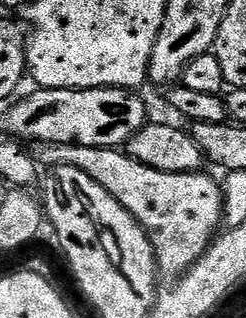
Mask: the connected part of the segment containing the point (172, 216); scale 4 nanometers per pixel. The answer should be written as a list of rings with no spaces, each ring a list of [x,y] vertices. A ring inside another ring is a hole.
[[[42,144],[37,147],[36,158],[46,168],[71,166],[92,176],[100,188],[111,194],[148,231],[159,271],[163,275],[181,276],[195,266],[223,225],[222,186],[219,179],[217,182],[209,178],[206,172],[173,174],[157,171],[118,148]]]

